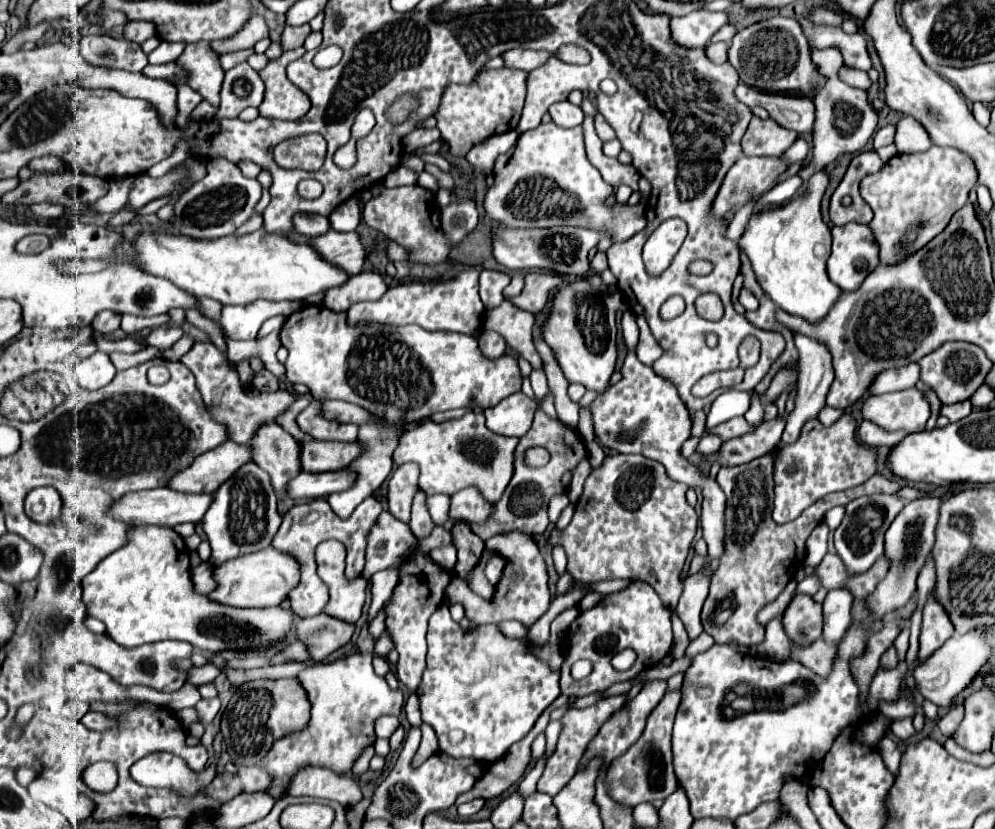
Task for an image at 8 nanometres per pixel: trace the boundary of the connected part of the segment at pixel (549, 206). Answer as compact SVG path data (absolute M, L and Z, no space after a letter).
M554 121L540 123L536 129L530 129L522 133L514 145L514 149L508 155L508 161L498 161L494 167L494 179L496 183L488 189L484 207L490 219L502 225L512 227L556 227L556 225L572 225L582 229L594 229L598 233L604 233L612 237L614 243L626 241L628 237L636 235L644 229L646 217L644 217L644 205L628 205L628 203L614 203L612 207L606 205L606 199L614 193L612 185L604 183L598 169L592 167L592 163L586 157L584 151L584 137L582 127L576 129L560 129Z

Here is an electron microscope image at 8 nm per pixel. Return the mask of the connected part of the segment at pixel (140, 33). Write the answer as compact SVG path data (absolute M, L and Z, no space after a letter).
M128 21L124 27L124 37L134 43L144 43L152 35L156 35L156 27L148 21Z

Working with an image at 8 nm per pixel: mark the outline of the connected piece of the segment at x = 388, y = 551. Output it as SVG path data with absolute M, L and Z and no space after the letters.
M382 511L368 535L366 567L362 577L370 579L376 571L400 565L402 559L416 549L416 543L418 541L406 523L394 519L388 511Z

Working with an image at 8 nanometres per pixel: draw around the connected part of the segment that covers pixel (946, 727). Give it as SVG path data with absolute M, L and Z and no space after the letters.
M954 703L952 705L952 709L942 717L942 719L938 719L938 729L942 731L942 735L946 735L946 737L950 737L954 731L956 731L956 727L958 727L958 723L962 721L962 717L964 717L964 711L962 711L962 705L960 703Z

